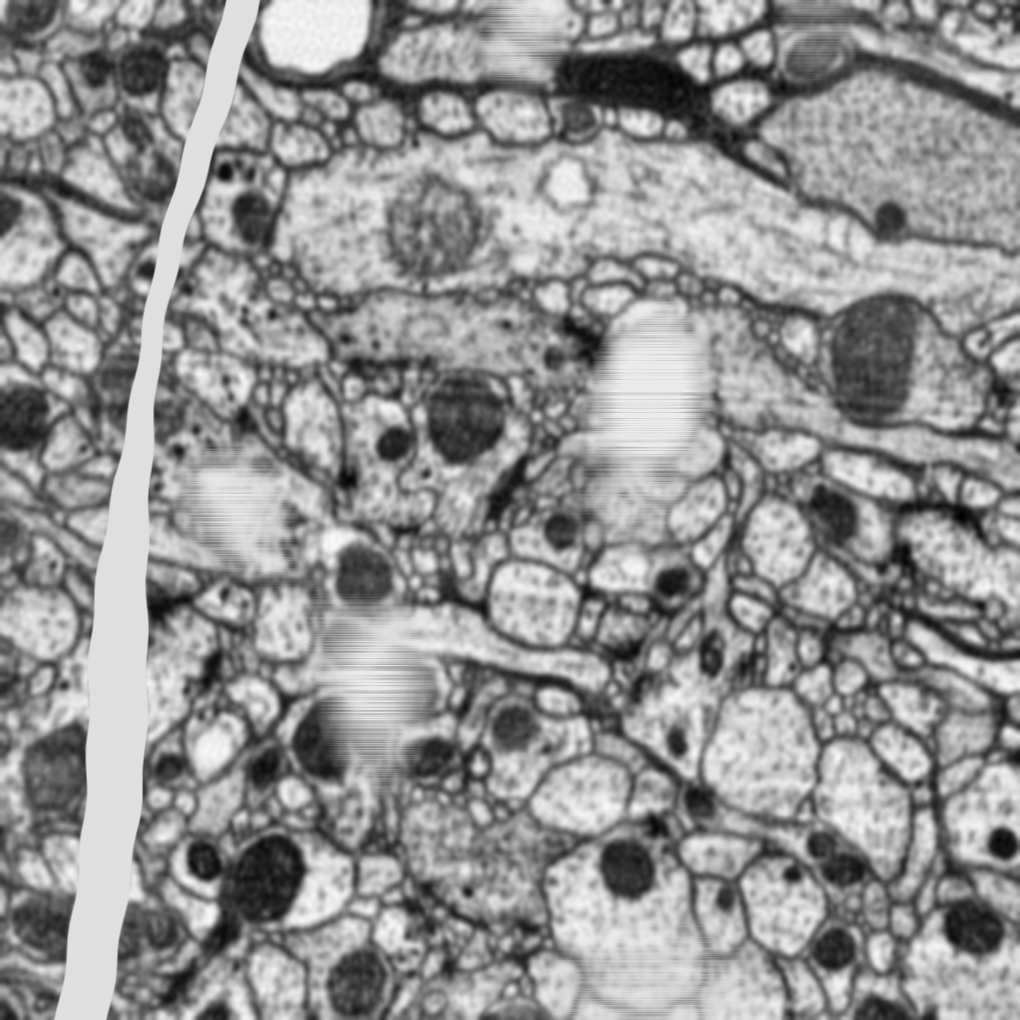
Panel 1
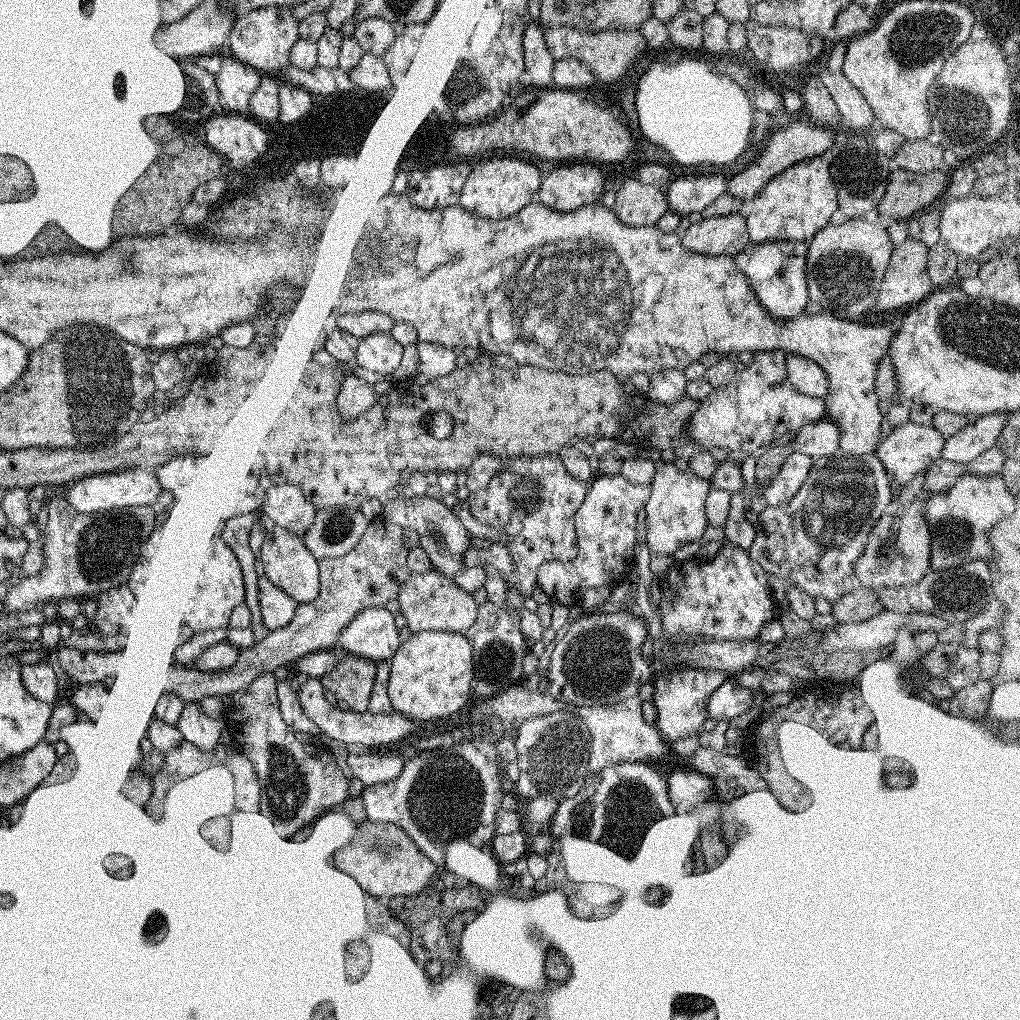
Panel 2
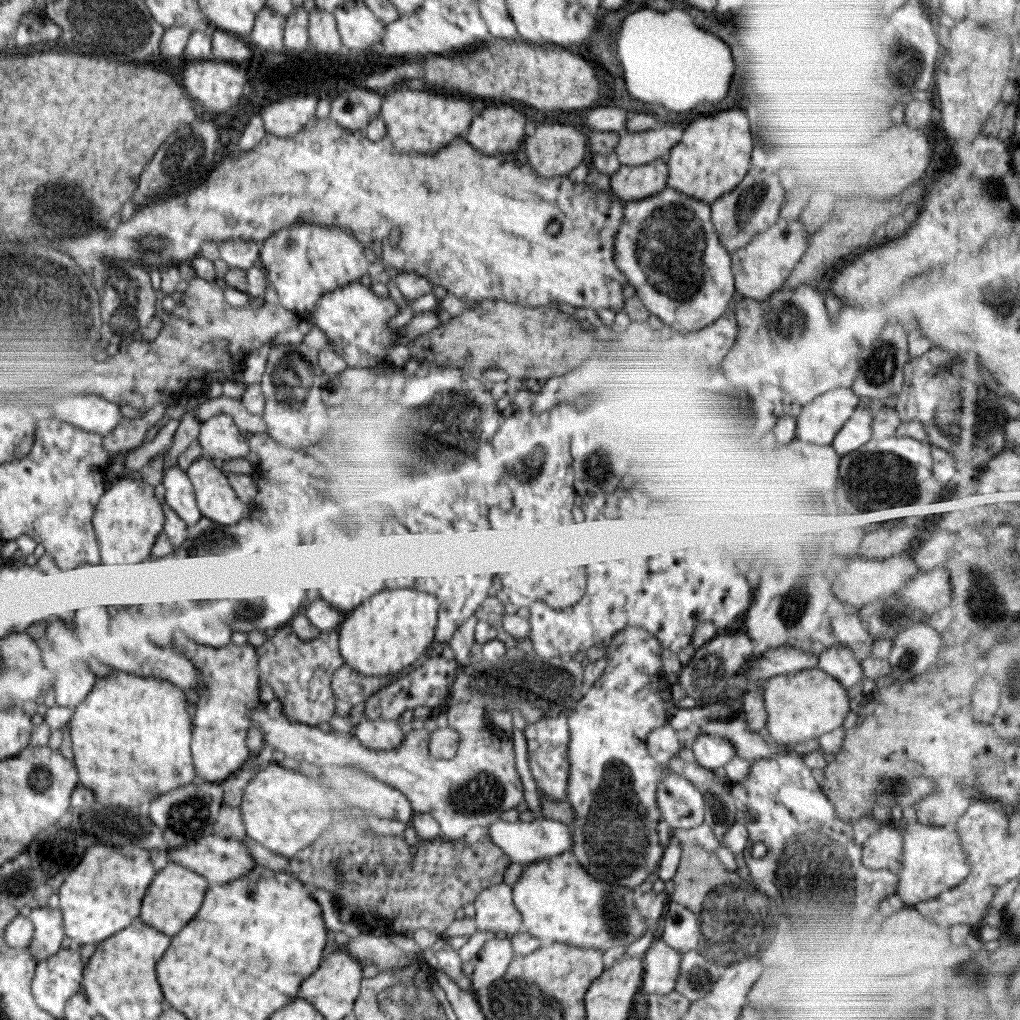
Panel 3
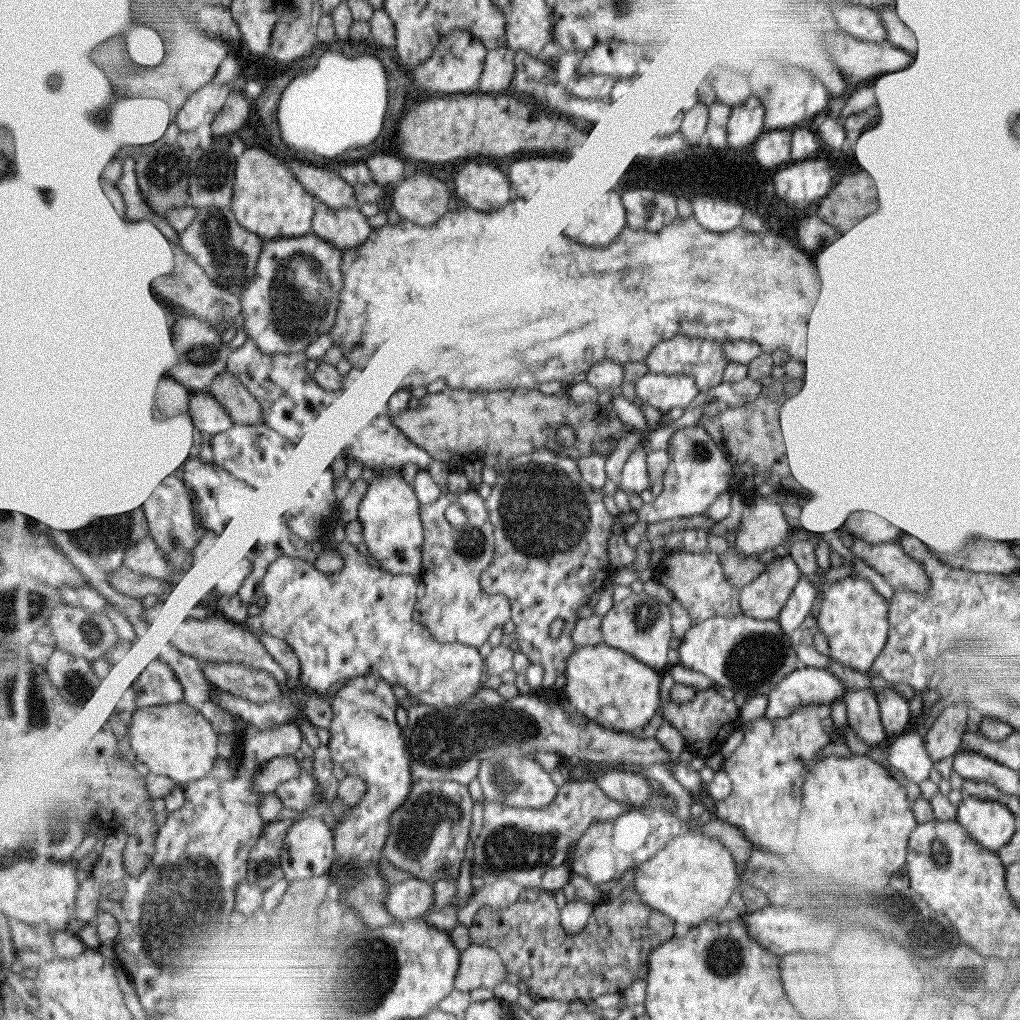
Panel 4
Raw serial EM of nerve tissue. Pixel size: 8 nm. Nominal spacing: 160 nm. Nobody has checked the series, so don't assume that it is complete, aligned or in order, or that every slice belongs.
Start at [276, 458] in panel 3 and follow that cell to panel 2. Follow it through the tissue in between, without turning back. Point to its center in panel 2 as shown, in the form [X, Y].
[371, 575]

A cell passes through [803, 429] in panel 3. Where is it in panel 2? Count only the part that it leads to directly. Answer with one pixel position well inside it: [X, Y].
[913, 447]

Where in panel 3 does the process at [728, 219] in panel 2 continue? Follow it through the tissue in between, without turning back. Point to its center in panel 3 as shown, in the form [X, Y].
[630, 184]

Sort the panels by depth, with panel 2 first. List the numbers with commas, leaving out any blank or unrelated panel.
2, 1, 4, 3

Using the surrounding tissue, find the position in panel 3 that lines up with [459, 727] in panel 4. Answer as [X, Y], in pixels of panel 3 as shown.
[536, 675]

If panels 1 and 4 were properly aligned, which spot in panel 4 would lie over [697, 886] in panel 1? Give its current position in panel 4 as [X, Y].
[790, 963]

